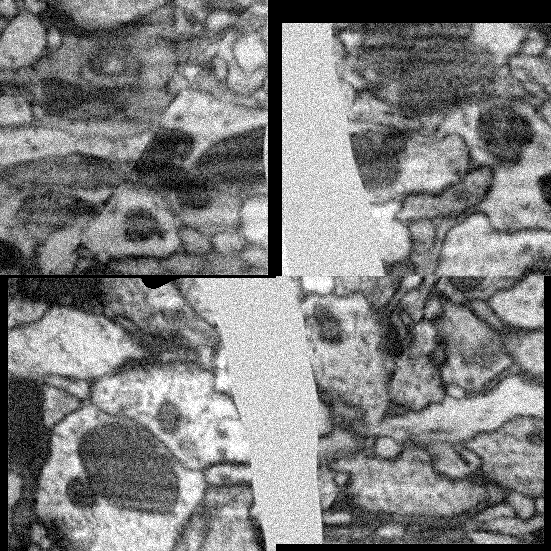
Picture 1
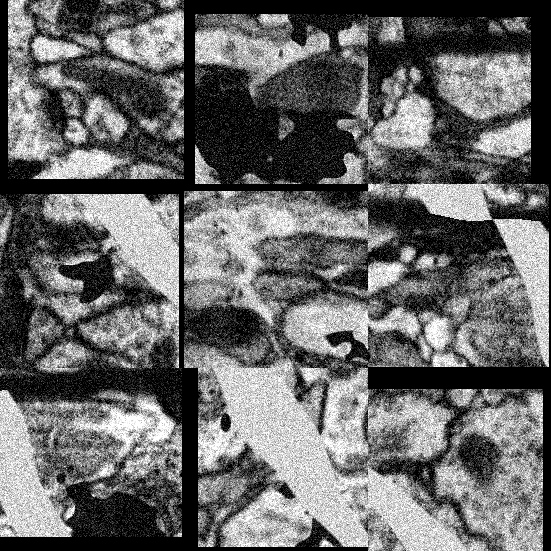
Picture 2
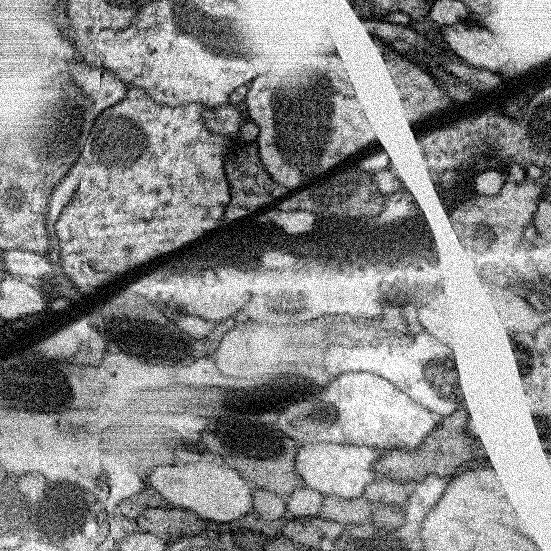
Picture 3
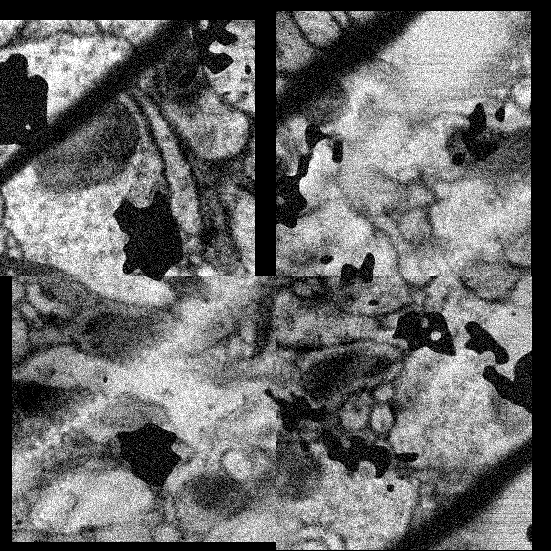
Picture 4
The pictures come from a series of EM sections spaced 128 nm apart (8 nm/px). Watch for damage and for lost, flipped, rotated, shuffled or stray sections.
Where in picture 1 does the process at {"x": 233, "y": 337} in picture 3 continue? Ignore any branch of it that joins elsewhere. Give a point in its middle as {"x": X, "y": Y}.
{"x": 244, "y": 85}

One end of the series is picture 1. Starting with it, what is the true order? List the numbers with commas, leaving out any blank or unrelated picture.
1, 2, 4, 3

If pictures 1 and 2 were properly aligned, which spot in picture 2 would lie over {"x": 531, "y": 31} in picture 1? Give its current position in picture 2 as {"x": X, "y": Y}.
{"x": 174, "y": 412}

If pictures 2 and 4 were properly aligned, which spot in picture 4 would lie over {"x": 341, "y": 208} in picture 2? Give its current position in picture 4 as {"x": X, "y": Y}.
{"x": 116, "y": 355}

